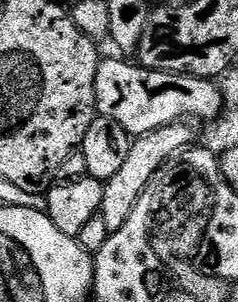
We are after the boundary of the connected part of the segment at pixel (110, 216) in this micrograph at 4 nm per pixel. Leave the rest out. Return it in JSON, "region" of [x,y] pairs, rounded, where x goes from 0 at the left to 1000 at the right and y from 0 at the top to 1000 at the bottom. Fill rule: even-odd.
{"region":[[[748,407],[739,414],[706,414],[702,421],[668,421],[668,434],[634,434],[618,447],[571,457],[559,467],[550,500],[534,513],[534,530],[517,540],[517,553],[500,563],[462,599],[441,603],[441,629],[433,632],[433,672],[424,675],[420,715],[433,738],[450,738],[462,772],[500,765],[500,752],[517,752],[517,738],[534,738],[534,725],[550,712],[550,699],[567,685],[567,672],[584,672],[584,659],[601,646],[601,632],[626,616],[634,589],[689,553],[739,507],[765,507],[815,477],[811,427],[794,407]]]}

